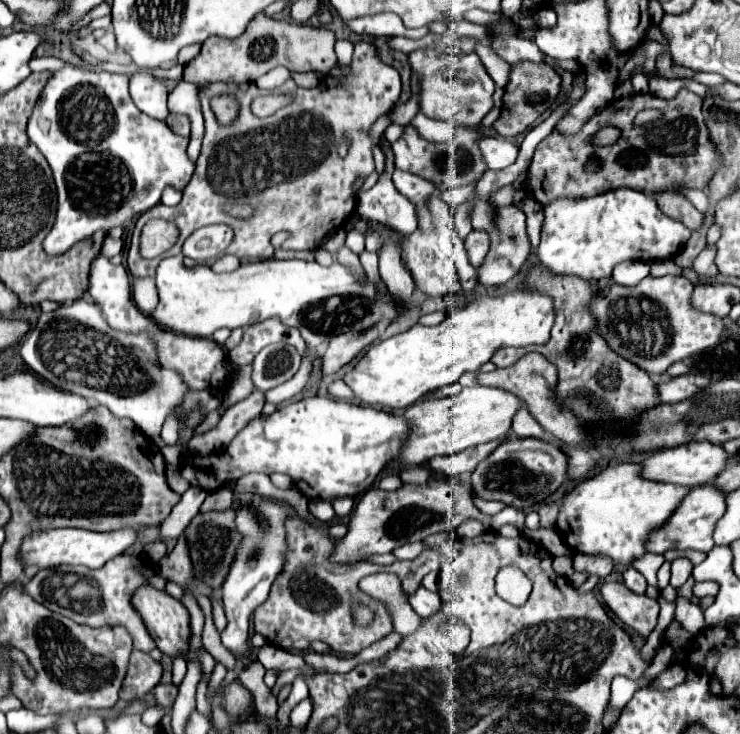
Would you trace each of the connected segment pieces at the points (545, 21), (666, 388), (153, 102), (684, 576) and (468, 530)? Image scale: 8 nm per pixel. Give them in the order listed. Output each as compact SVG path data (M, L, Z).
M540 8L536 14L534 14L534 20L540 24L540 26L552 26L556 24L556 14L552 8Z
M690 372L690 374L682 374L666 382L660 382L656 386L658 388L656 396L660 398L660 402L680 402L684 398L690 398L692 394L696 394L700 388L708 384L710 384L710 378Z
M130 82L130 94L134 104L148 116L156 120L164 120L168 110L168 94L170 90L162 82Z
M686 558L674 560L674 562L672 562L672 578L670 578L670 586L680 588L680 586L690 578L690 572L692 572L692 564L690 564Z
M464 522L460 528L458 528L458 536L478 536L484 532L484 526L480 522Z

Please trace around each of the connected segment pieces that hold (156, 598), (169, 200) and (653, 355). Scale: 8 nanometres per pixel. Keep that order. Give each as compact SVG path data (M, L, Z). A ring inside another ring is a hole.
M146 586L142 590L138 590L134 594L134 606L136 610L140 612L142 620L146 622L146 628L150 632L150 636L154 638L156 646L170 658L176 658L176 656L184 656L186 660L190 658L190 636L192 636L192 630L190 630L190 614L188 610L184 608L182 602L178 602L176 598L172 598L168 592L160 592L152 586Z
M168 186L168 188L164 190L164 194L162 194L162 204L166 204L166 206L176 206L176 204L180 202L180 198L182 198L182 192L176 190L176 188L172 188L172 186Z
M648 276L636 286L614 284L602 290L600 298L592 302L592 312L596 314L600 334L614 352L646 372L664 374L670 364L716 346L724 330L720 318L692 310L692 290L694 284L684 276Z

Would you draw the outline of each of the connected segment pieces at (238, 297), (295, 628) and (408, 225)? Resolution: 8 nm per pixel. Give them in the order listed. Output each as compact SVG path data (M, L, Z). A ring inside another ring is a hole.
M172 256L172 258L164 258L158 268L156 268L156 288L158 288L158 306L148 314L156 324L162 324L170 330L176 330L180 334L186 336L202 336L202 338L210 338L212 332L216 332L218 328L244 328L250 326L254 322L262 322L266 318L272 316L280 316L280 320L288 326L296 326L302 332L302 338L308 344L308 352L302 358L302 366L298 370L298 374L294 374L294 378L290 378L288 382L272 388L266 392L266 402L284 402L290 400L292 396L296 396L308 382L310 378L310 370L314 366L314 362L310 362L310 356L314 360L316 350L334 334L340 332L356 332L356 330L366 330L370 326L374 326L378 320L394 320L402 310L392 302L390 294L382 296L376 292L376 288L366 280L364 286L340 264L334 262L332 266L320 266L318 262L304 262L304 260L276 260L276 258L268 258L268 260L258 260L258 262L242 262L240 268L236 268L234 272L224 272L224 274L216 274L210 266L200 264L194 268L186 268L182 264L180 256Z
M292 516L286 522L286 556L284 570L276 576L276 584L272 584L268 600L254 610L254 620L260 622L260 634L274 646L284 650L300 650L308 652L314 640L322 640L332 646L336 654L358 654L366 646L376 642L376 636L384 636L390 632L390 616L384 608L376 608L368 600L368 604L376 610L376 622L372 626L352 626L350 604L352 598L358 598L358 582L374 572L394 572L398 576L410 576L410 586L420 586L422 578L428 572L440 570L440 550L426 548L416 560L410 562L394 562L388 566L378 566L372 562L356 562L356 566L332 566L328 562L328 554L332 554L332 540L322 534L314 524L302 520L300 516Z
M382 142L382 150L384 150L384 156L386 156L386 162L384 162L384 174L378 178L378 182L370 188L370 190L362 190L358 192L356 196L356 212L364 218L372 218L380 224L386 224L402 234L410 234L414 232L414 204L410 204L408 198L404 198L392 184L392 170L394 170L394 154L392 154L392 148L390 148L390 142Z

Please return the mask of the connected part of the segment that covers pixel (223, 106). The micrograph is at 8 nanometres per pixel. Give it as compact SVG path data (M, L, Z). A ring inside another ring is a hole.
M220 96L220 98L214 98L214 100L212 100L212 110L214 110L216 118L218 118L222 124L230 124L230 122L236 118L238 106L236 106L236 100L234 100L234 98L230 98L230 96Z

